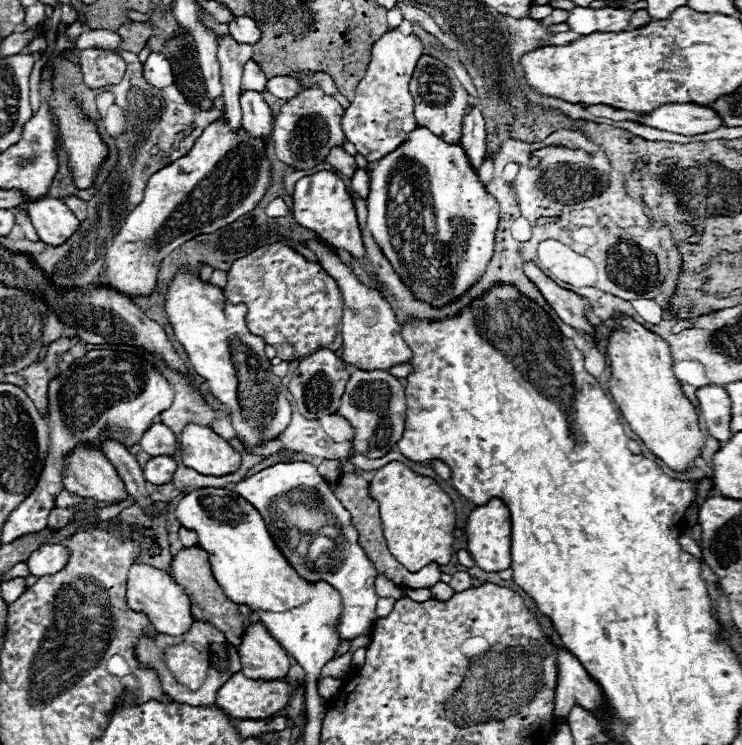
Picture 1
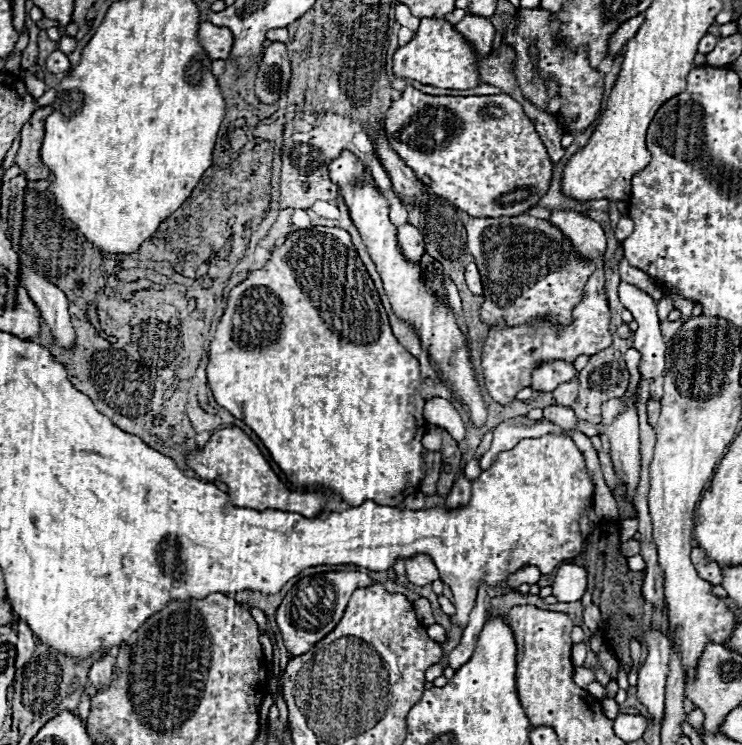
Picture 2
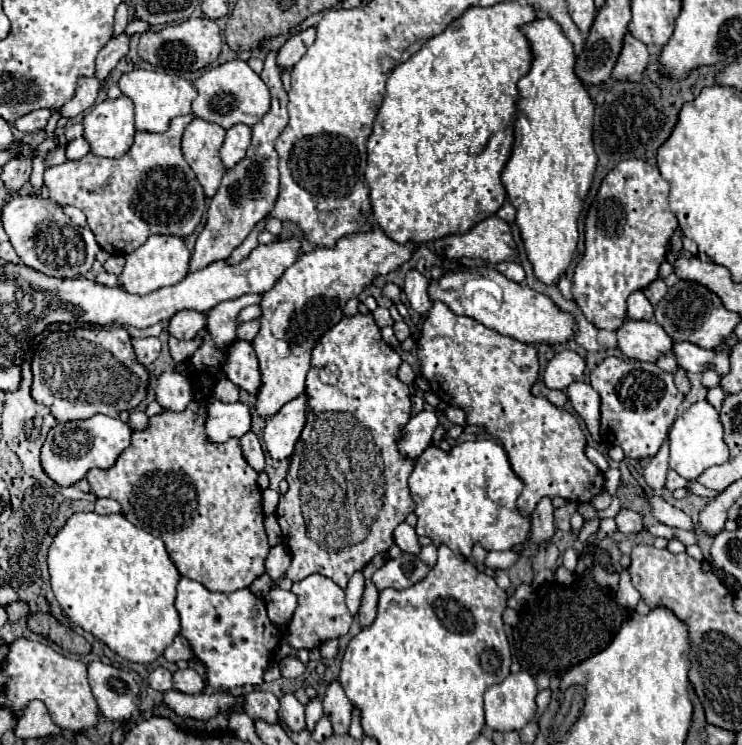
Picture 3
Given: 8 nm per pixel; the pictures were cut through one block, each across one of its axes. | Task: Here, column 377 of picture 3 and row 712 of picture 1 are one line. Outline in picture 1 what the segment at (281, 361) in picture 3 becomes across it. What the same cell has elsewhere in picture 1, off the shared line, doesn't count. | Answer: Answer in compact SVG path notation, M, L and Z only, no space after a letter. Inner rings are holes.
M236 672L216 696L216 704L234 718L272 718L290 702L292 686L284 680L250 680Z

